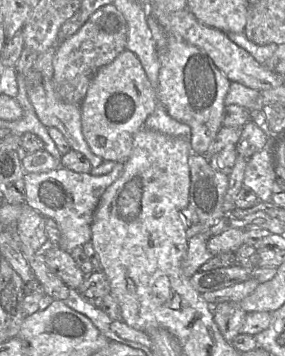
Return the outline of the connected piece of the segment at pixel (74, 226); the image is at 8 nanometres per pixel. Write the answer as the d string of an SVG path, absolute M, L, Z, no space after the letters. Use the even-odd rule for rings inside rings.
M117 162L112 171L100 176L74 172L62 166L47 172L25 173L25 204L57 223L60 239L56 245L70 253L74 248L91 241L91 225L100 198L104 191L120 177L123 169L124 164Z

